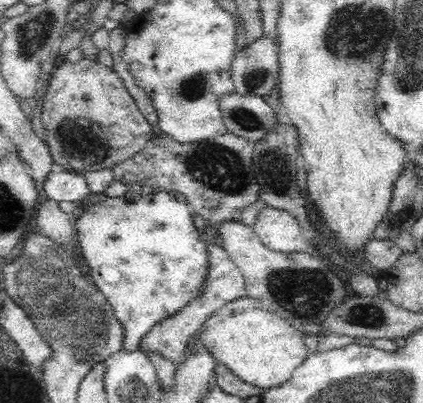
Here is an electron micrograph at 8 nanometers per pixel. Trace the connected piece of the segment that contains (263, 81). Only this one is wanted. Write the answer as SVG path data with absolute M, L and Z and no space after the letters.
M278 33L262 35L244 46L237 45L229 70L235 92L263 96L278 86Z

